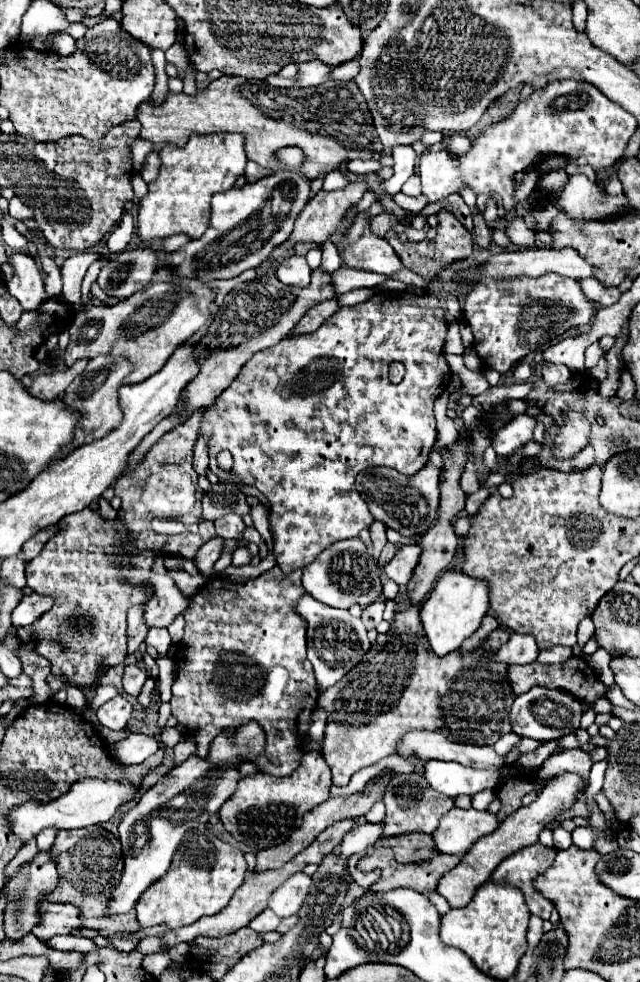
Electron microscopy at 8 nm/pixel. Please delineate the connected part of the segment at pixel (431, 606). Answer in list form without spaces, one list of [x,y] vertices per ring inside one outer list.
[[[446,570],[440,576],[440,580],[436,582],[434,590],[424,600],[422,610],[420,610],[420,620],[422,620],[424,632],[430,640],[432,650],[438,656],[458,650],[462,646],[462,642],[478,630],[478,626],[482,624],[482,618],[490,610],[488,590],[490,590],[488,582],[484,582],[480,578],[472,578],[458,570]]]

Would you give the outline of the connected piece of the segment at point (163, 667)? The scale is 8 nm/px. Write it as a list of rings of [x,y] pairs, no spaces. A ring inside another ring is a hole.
[[[160,654],[156,659],[159,667],[160,696],[162,702],[172,698],[172,685],[177,675],[177,664],[166,655]]]

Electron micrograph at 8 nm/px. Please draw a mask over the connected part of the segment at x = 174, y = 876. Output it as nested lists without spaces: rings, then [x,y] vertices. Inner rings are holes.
[[[206,828],[192,830],[178,846],[166,876],[150,886],[150,890],[136,902],[136,918],[142,928],[166,924],[170,930],[176,930],[202,916],[212,916],[230,902],[234,890],[244,882],[246,870],[244,854],[238,848],[220,842],[214,834],[206,832]]]

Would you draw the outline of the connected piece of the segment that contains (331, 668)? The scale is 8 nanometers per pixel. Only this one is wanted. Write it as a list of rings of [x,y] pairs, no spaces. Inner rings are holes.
[[[304,594],[298,600],[296,614],[300,614],[306,620],[306,640],[308,640],[308,660],[314,666],[316,682],[322,690],[334,686],[344,674],[348,674],[366,654],[370,648],[370,640],[366,636],[366,626],[360,618],[354,618],[348,610],[338,610],[330,606],[322,606],[320,602],[314,602],[312,596]],[[328,638],[344,638],[342,642],[328,642]]]

